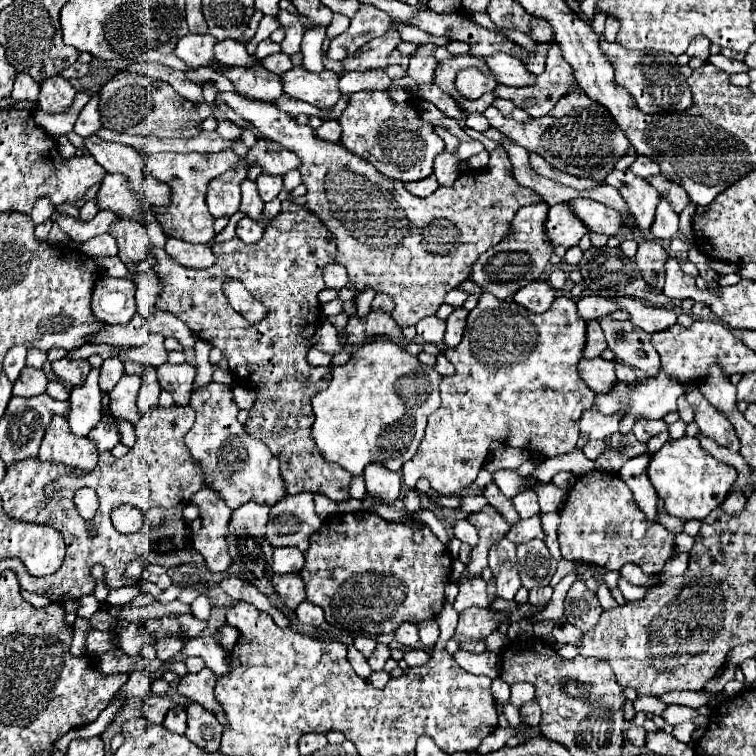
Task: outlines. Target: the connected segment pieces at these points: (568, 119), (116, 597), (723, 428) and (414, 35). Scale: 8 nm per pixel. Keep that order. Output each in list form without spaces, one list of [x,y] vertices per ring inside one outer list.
[[[585,92],[565,94],[547,116],[529,118],[527,122],[503,118],[503,114],[495,106],[489,106],[483,114],[489,120],[491,128],[503,132],[529,152],[541,154],[551,166],[557,166],[559,170],[577,178],[593,178],[603,182],[605,176],[615,168],[617,160],[631,148],[631,142],[617,126],[609,110],[587,98]]]
[[[123,586],[123,588],[117,588],[117,590],[109,590],[107,604],[121,606],[121,604],[131,602],[137,594],[139,594],[139,586]]]
[[[697,388],[689,390],[685,396],[687,396],[689,404],[693,404],[693,408],[695,408],[695,424],[699,426],[699,430],[703,434],[707,434],[709,438],[713,438],[719,446],[725,446],[725,448],[737,452],[739,438],[735,436],[731,422]]]
[[[401,24],[396,26],[396,28],[403,38],[403,41],[414,43],[418,47],[427,43],[433,43],[437,46],[445,47],[451,41],[449,37],[431,35],[410,25]]]

